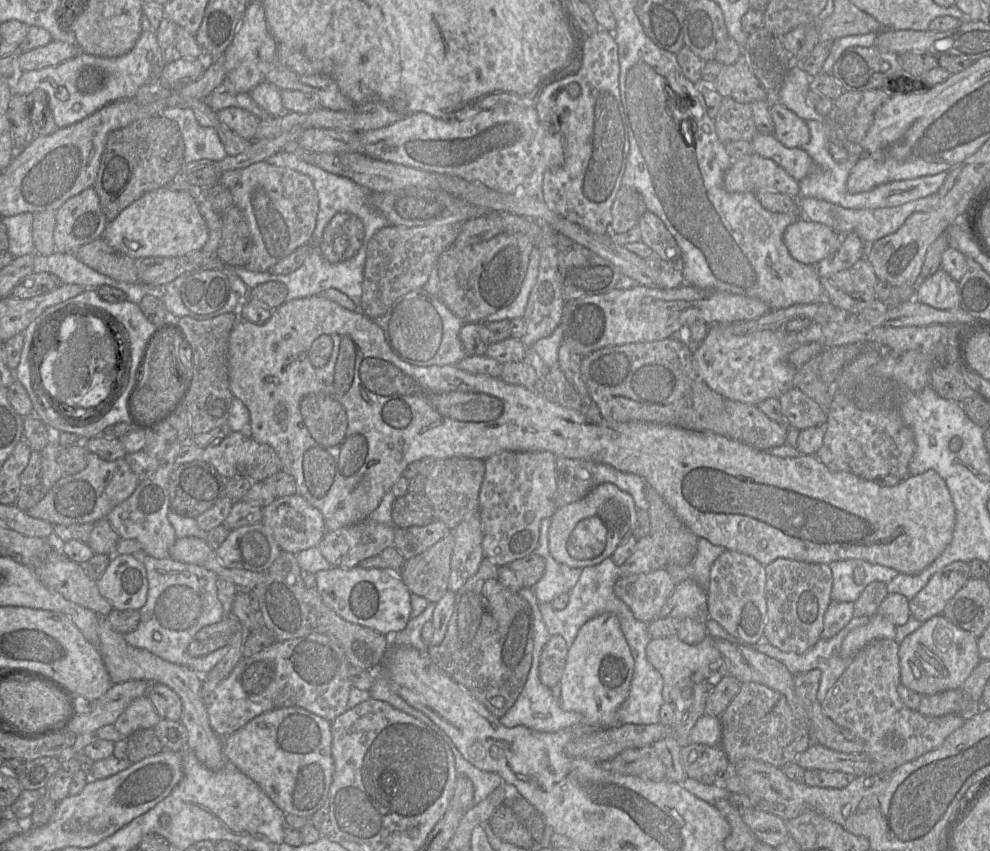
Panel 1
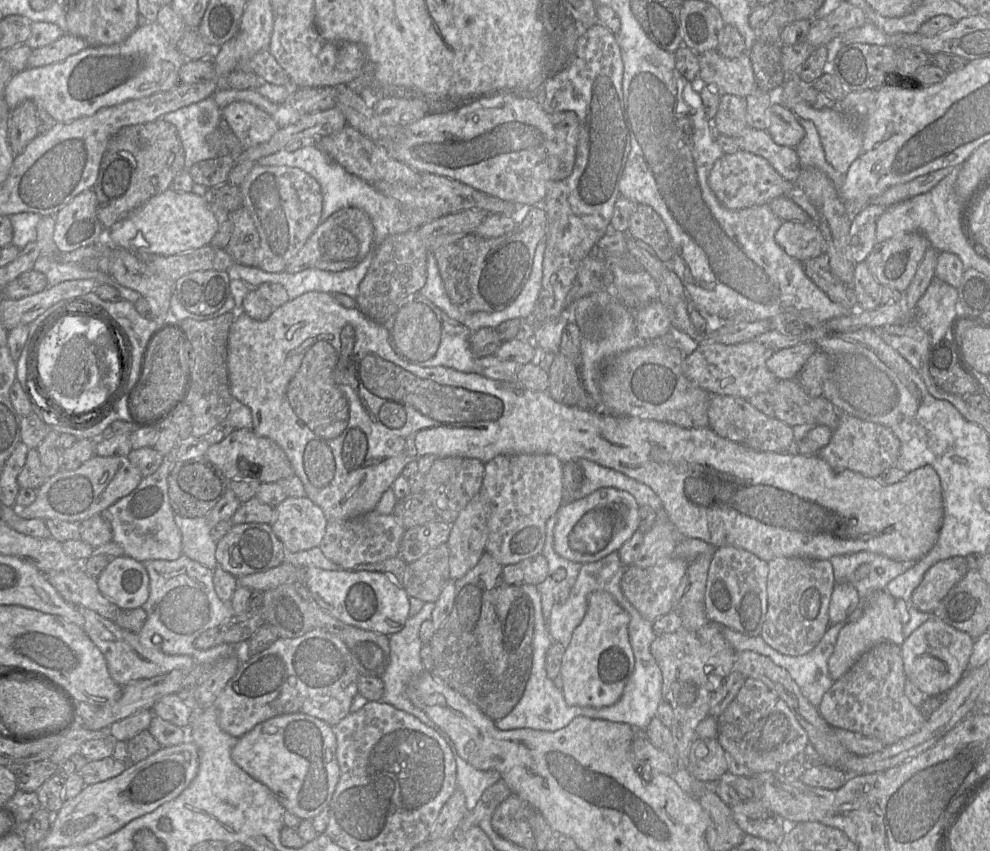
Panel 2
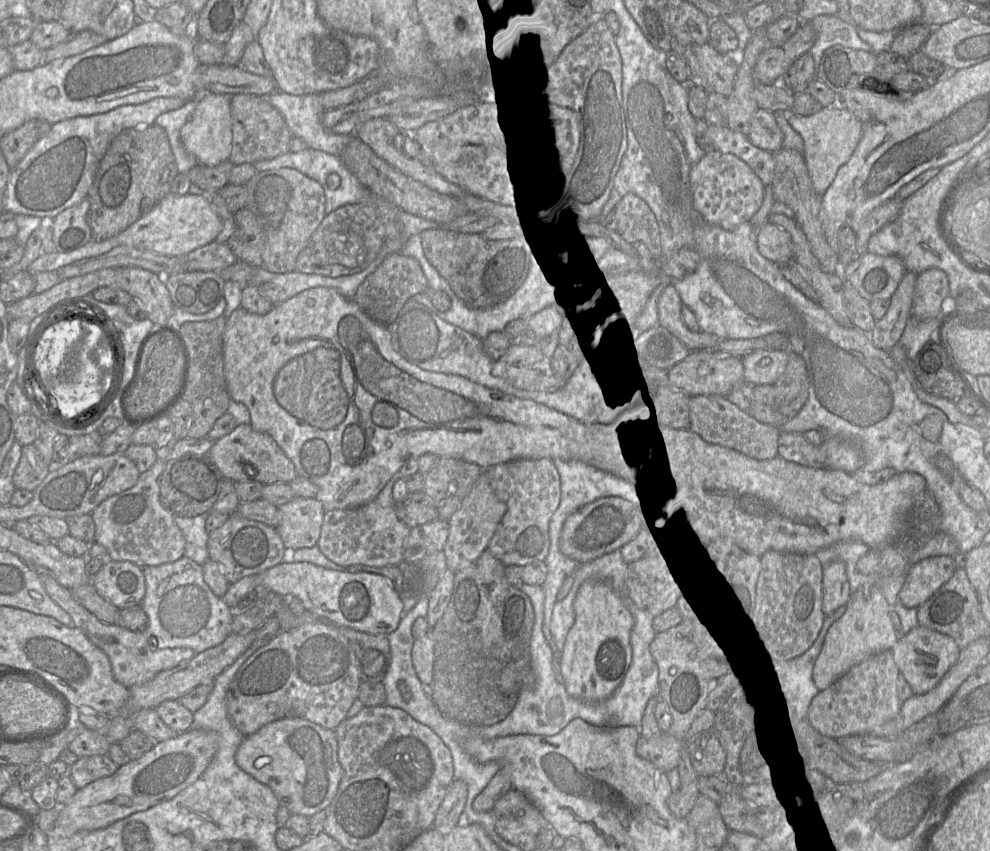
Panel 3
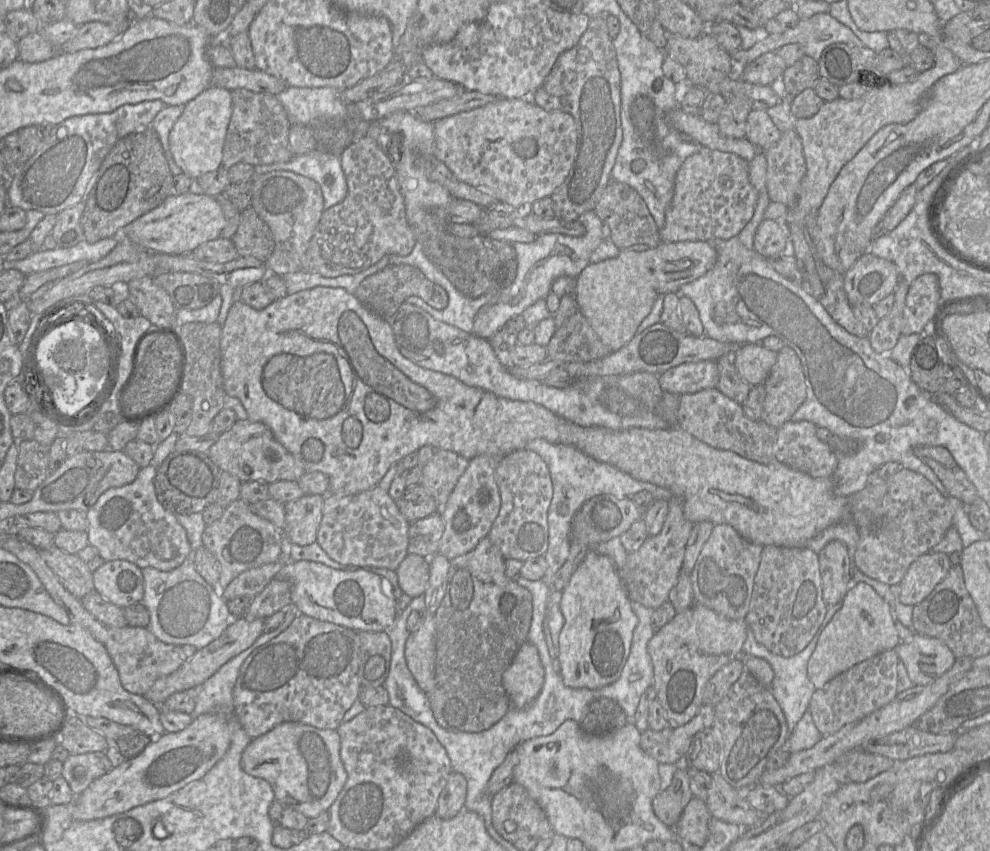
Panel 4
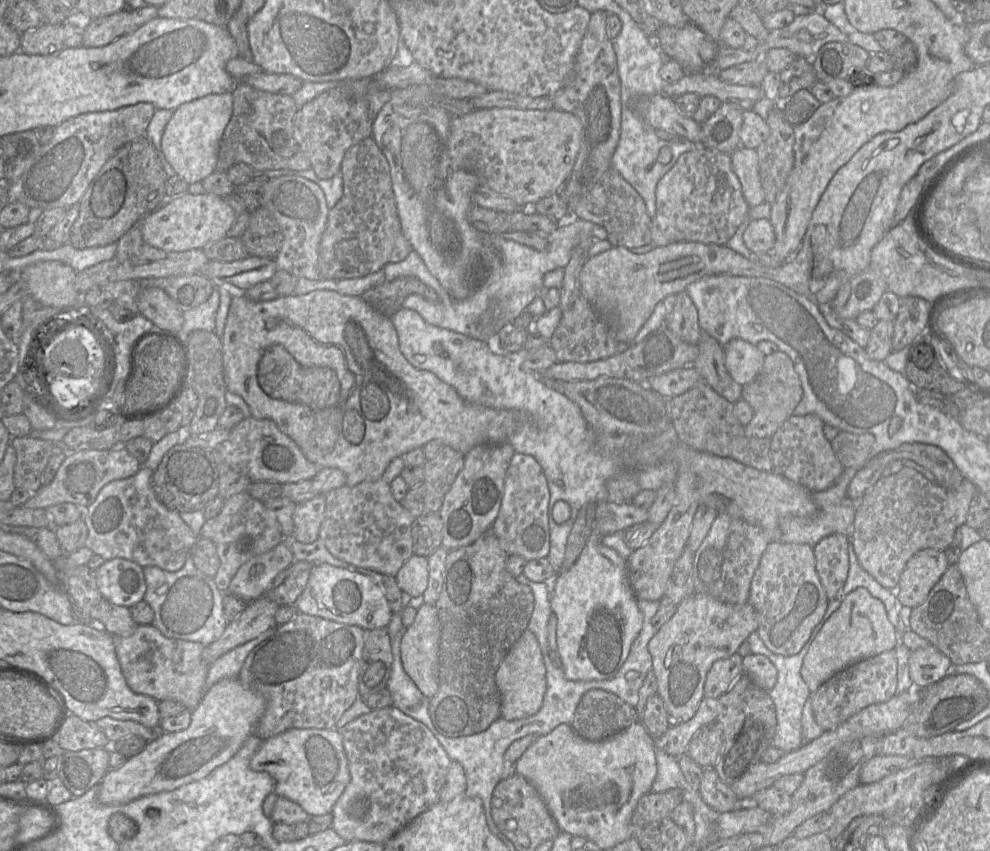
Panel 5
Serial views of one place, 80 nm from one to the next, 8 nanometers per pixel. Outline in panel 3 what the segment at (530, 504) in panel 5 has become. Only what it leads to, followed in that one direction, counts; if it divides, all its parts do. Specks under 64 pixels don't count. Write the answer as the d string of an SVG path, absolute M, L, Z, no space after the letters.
M526 456L493 465L484 471L497 498L506 506L487 549L505 566L544 561L549 549L549 519L558 508L561 497L560 477L552 460L544 456Z

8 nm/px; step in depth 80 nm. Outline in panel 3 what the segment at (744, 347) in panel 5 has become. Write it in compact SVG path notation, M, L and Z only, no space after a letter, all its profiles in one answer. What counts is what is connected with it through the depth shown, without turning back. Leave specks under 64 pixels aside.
M758 350L742 357L744 381L752 386L774 385L784 372L789 352Z

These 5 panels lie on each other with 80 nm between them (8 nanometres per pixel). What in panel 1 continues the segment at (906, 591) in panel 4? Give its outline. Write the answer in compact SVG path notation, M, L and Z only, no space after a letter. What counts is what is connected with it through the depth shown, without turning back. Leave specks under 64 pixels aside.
M955 561L934 573L909 601L911 615L922 623L942 614L950 599L972 577L969 563Z

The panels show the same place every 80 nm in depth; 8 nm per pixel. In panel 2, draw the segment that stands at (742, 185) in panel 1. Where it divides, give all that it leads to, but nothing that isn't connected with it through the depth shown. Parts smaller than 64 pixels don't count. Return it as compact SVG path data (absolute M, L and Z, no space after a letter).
M743 150L733 154L724 153L714 163L708 176L708 185L721 205L730 210L768 205L772 199L789 196L795 189L794 183L784 179L767 160Z

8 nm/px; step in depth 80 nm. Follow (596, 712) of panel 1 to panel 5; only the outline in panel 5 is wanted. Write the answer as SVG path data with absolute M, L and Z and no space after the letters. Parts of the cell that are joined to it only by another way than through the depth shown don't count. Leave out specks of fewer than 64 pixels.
M592 532L575 563L558 572L551 581L550 605L552 613L557 617L557 649L564 674L572 681L613 678L625 662L643 624L643 615L628 581L626 559L614 549L603 545L601 538L597 532Z

